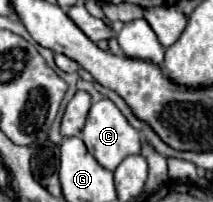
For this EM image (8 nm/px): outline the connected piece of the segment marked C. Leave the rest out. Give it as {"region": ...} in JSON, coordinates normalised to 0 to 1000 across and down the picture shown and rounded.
{"region":[[[479,485],[469,505],[441,505],[423,554],[413,554],[413,594],[404,624],[385,644],[385,693],[413,733],[413,752],[516,851],[545,842],[545,822],[620,762],[657,752],[657,663],[601,614],[601,594],[582,584],[582,564],[545,535],[545,515],[507,485]]]}

